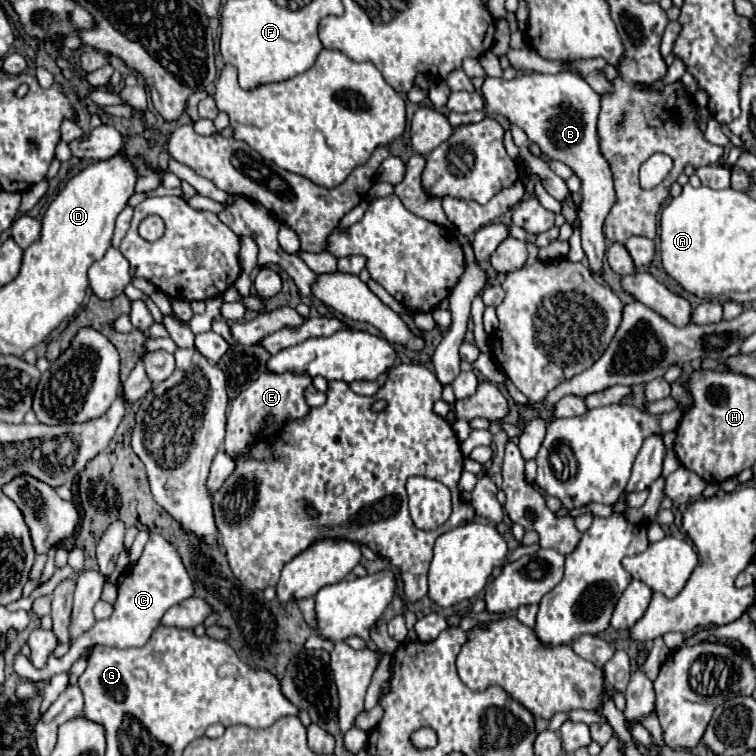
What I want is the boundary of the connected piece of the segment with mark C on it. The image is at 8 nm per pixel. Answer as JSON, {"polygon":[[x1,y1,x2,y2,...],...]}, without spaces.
{"polygon":[[150,534,150,540,144,546,144,552,136,564,130,566,128,574,124,576,122,584,118,586,118,598,114,602,114,612,106,618,96,622,86,634,82,634,70,648,70,652,62,658,50,656,44,668,50,668,50,662,56,664,56,660,64,666,62,672,70,670,70,666,80,658,80,654,86,648,92,648,96,644,102,646,114,646,114,648,130,648,130,646,144,646,148,638,152,636,154,628,160,624,160,618,166,614,168,608,174,604,190,598,194,594,194,586,190,576,186,574,186,568,182,564,180,554,176,548,160,534]]}

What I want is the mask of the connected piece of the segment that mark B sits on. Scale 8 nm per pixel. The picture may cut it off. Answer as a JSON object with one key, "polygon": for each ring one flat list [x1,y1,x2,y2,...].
{"polygon":[[528,72,512,80,486,76,482,94,486,100,488,114,506,116,510,124,522,128,526,136,534,144,538,144,540,152,548,160,564,162,580,178,582,200,578,204,578,220,580,220,582,248,588,256,590,268,600,272,606,252,606,238,602,226,604,226,604,218,612,208,612,202,616,200,612,186,612,170,604,154,600,154,600,138,596,130,596,118,600,114,600,96,578,74,572,72,558,72,558,74]]}

